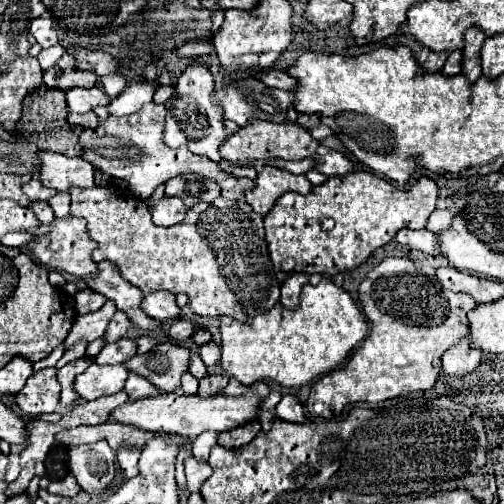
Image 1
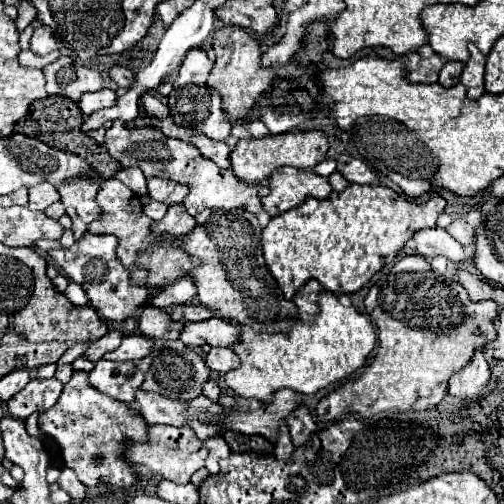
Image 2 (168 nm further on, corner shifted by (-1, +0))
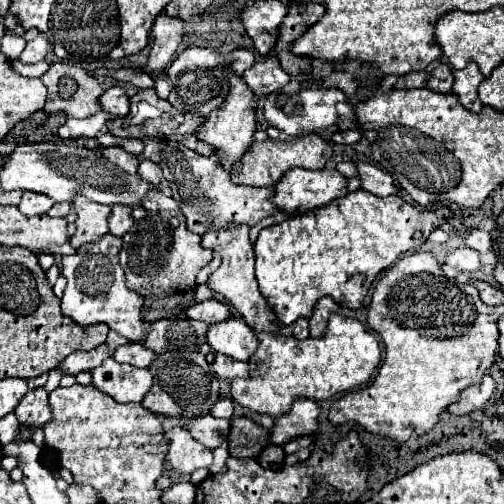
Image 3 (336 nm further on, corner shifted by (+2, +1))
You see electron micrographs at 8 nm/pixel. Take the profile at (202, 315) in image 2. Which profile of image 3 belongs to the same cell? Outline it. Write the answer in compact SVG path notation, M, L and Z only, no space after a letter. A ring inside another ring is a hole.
M209 299L209 301L201 301L193 307L187 309L187 317L189 319L201 319L207 323L221 323L233 317L229 305L217 301L217 299Z

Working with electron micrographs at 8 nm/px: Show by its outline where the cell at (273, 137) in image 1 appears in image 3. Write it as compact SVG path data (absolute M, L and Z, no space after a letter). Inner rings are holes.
M303 135L291 141L255 141L255 145L233 165L231 181L237 185L251 185L251 187L273 187L277 185L279 177L293 167L301 169L323 169L331 157L331 145L327 145L319 135Z

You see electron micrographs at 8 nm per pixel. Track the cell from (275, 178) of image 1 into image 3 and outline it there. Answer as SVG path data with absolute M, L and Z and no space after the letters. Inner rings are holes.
M289 169L275 185L273 201L285 213L311 211L347 195L347 179L335 169Z

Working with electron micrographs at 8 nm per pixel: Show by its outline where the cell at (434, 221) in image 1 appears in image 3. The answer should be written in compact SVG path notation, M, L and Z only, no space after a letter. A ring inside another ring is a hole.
M473 229L473 231L469 231L469 235L465 239L465 245L469 249L479 251L479 253L487 253L487 251L491 251L491 235L487 231Z

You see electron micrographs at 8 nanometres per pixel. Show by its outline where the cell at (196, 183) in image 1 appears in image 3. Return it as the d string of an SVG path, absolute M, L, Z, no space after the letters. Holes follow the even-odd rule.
M143 159L143 161L139 163L137 173L139 173L143 179L151 181L157 189L165 189L165 187L167 187L167 181L165 181L165 177L163 177L163 173L161 173L161 167L159 167L157 163L149 161L149 159Z

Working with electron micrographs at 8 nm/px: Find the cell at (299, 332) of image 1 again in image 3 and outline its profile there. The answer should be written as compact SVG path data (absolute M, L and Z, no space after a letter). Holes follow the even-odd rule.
M331 317L323 339L297 341L293 337L277 337L271 333L257 333L259 349L251 357L251 377L235 379L231 395L237 403L253 413L279 417L291 411L291 403L299 397L331 399L353 389L361 389L371 381L373 371L381 363L381 349L373 333L369 333L357 319Z

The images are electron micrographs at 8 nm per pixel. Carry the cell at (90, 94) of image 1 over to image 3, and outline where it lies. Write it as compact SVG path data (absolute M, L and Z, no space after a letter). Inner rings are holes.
M119 85L107 89L101 95L101 105L107 113L113 113L117 117L127 117L129 115L129 97L125 95L125 89L119 87Z

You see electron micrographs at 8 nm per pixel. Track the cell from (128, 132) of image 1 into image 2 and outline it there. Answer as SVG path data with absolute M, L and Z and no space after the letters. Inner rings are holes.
M114 120L112 128L106 130L104 142L108 154L122 164L122 168L138 166L146 178L166 178L190 188L188 194L188 212L194 216L206 208L246 208L252 214L260 212L260 196L256 184L246 184L240 178L234 178L232 170L220 170L212 160L204 158L194 144L182 140L170 140L156 126L128 128L124 120Z

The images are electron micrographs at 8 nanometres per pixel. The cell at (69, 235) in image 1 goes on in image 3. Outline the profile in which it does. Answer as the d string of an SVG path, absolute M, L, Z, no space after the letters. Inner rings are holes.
M115 235L101 237L97 243L87 243L77 249L75 255L61 259L61 273L67 279L67 287L61 299L61 311L77 321L79 325L107 323L109 329L117 331L127 341L143 341L147 337L145 325L141 321L143 297L125 285L125 273L119 265L121 239Z

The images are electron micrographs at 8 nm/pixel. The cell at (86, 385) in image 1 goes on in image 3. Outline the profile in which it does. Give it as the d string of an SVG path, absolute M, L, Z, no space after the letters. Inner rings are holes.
M113 357L105 359L103 365L95 367L93 385L117 403L141 401L153 385L149 369L135 369L133 365L117 363Z

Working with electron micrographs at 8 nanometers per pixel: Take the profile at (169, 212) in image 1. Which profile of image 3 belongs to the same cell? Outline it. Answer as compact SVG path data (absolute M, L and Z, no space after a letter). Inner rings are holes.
M151 211L145 219L135 221L135 225L123 235L123 249L119 253L121 267L125 271L127 287L137 291L145 299L145 323L155 323L173 313L173 309L187 309L195 297L197 273L205 267L213 251L201 245L201 237L191 233L185 225L183 215L173 215L171 211Z

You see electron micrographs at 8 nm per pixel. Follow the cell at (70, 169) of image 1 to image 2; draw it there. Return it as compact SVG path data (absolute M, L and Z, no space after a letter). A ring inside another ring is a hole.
M80 174L78 178L70 178L56 186L58 194L62 196L60 202L66 208L66 214L72 218L72 232L76 238L82 238L86 232L86 226L98 218L100 206L96 206L96 192L98 192L98 182L94 178Z

